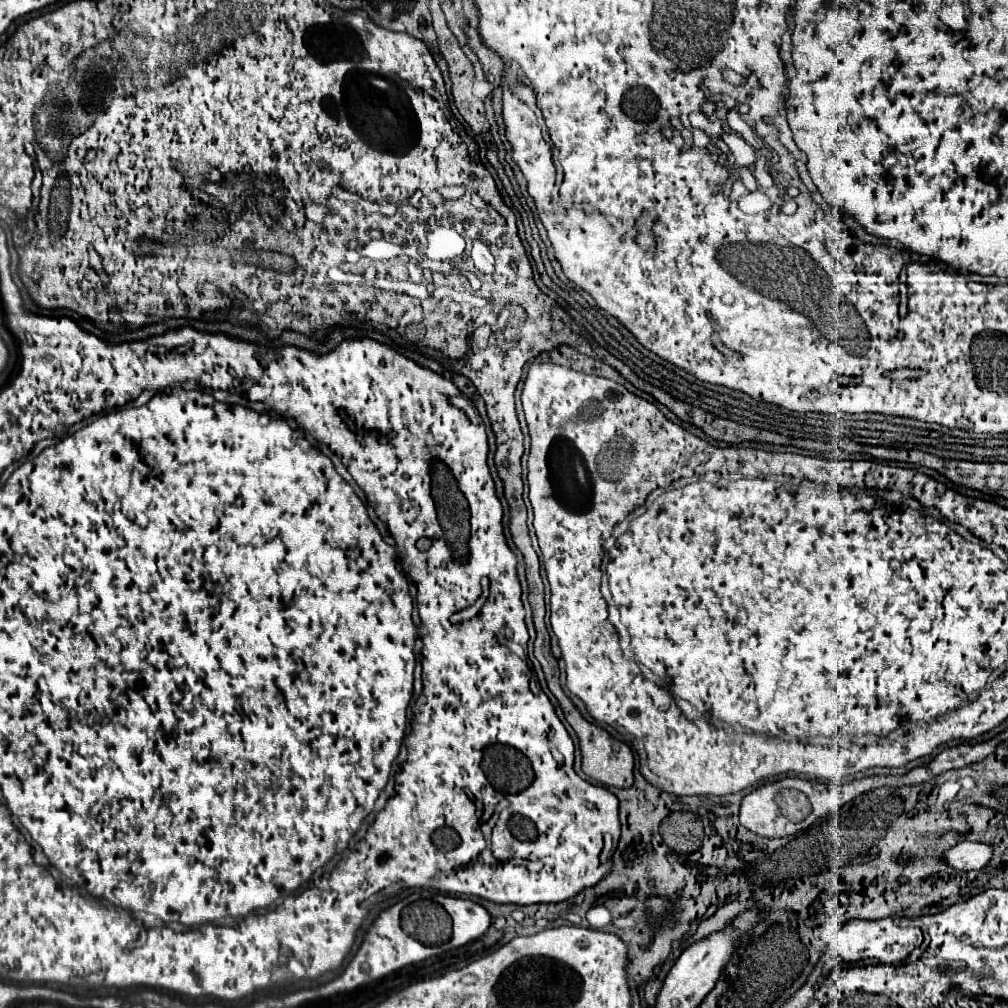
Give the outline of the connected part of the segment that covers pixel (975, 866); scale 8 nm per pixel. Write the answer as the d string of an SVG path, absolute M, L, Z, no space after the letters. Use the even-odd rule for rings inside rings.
M960 842L954 848L946 850L944 860L958 868L958 870L982 870L988 866L990 858L994 854L994 844L984 844L984 842Z

